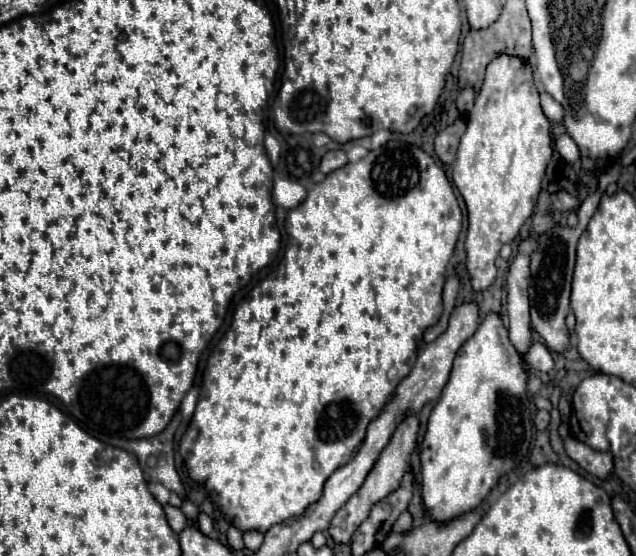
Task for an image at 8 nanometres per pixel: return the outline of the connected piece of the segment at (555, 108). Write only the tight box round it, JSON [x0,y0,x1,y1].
[540,92,564,122]

